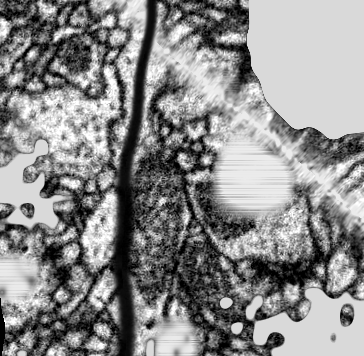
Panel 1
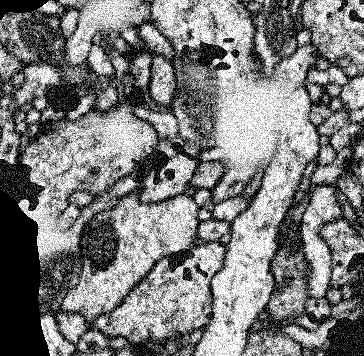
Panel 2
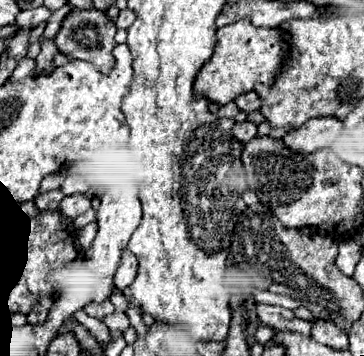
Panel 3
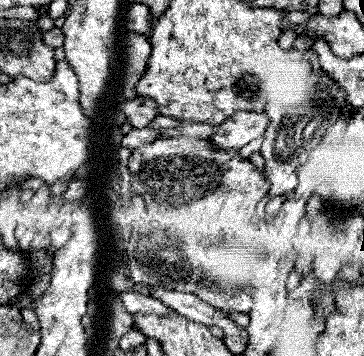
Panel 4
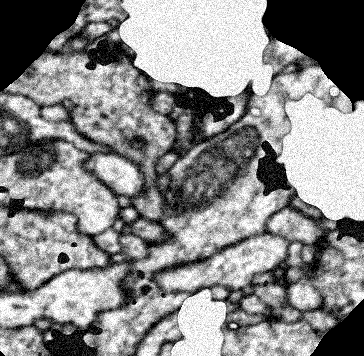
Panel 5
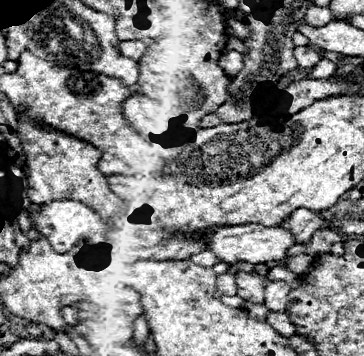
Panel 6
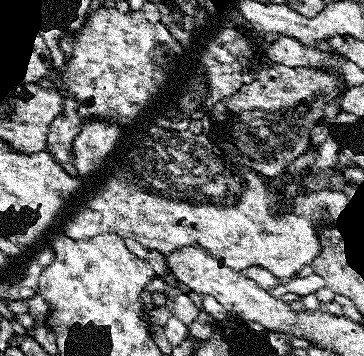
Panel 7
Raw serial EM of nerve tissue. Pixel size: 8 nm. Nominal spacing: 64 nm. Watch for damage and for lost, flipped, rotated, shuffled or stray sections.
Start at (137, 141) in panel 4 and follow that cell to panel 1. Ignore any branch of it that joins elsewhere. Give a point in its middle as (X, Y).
(186, 161)

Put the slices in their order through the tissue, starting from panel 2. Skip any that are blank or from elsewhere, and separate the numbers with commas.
2, 5, 6, 1, 3, 7, 4

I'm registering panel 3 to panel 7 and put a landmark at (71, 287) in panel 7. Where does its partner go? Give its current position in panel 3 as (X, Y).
(75, 93)

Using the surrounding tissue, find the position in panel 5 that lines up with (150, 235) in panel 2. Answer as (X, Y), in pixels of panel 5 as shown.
(74, 192)

